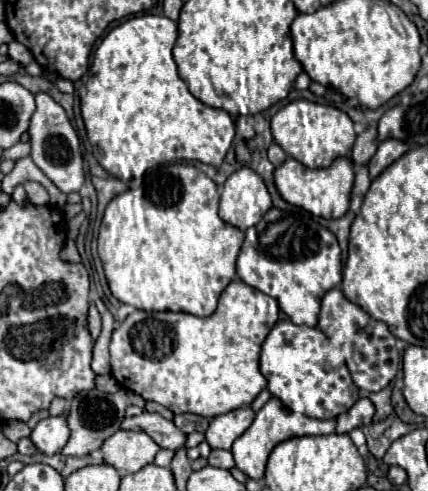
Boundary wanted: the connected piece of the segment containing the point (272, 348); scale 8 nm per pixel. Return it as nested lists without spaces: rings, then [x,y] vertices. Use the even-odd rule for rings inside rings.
[[[278,321],[262,345],[260,371],[268,381],[270,395],[280,399],[292,413],[306,417],[334,419],[346,413],[360,397],[346,361],[330,359],[330,341],[316,327]]]

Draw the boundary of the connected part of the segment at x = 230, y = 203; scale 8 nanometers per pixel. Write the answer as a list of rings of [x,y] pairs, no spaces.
[[[248,167],[232,173],[220,195],[220,219],[240,231],[250,229],[272,207],[264,181]]]

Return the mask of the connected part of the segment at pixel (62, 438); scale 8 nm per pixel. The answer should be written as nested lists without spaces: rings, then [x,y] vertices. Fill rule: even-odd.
[[[66,415],[42,419],[30,433],[32,443],[42,455],[56,455],[68,441],[70,429],[66,425]]]

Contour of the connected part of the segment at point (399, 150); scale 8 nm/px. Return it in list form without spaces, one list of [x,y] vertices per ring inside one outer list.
[[[388,139],[388,141],[382,141],[378,145],[378,151],[376,155],[370,159],[368,163],[368,171],[370,171],[370,179],[376,179],[390,163],[394,163],[398,157],[402,157],[404,153],[408,151],[408,145],[402,143],[402,141],[396,141],[396,139]]]

